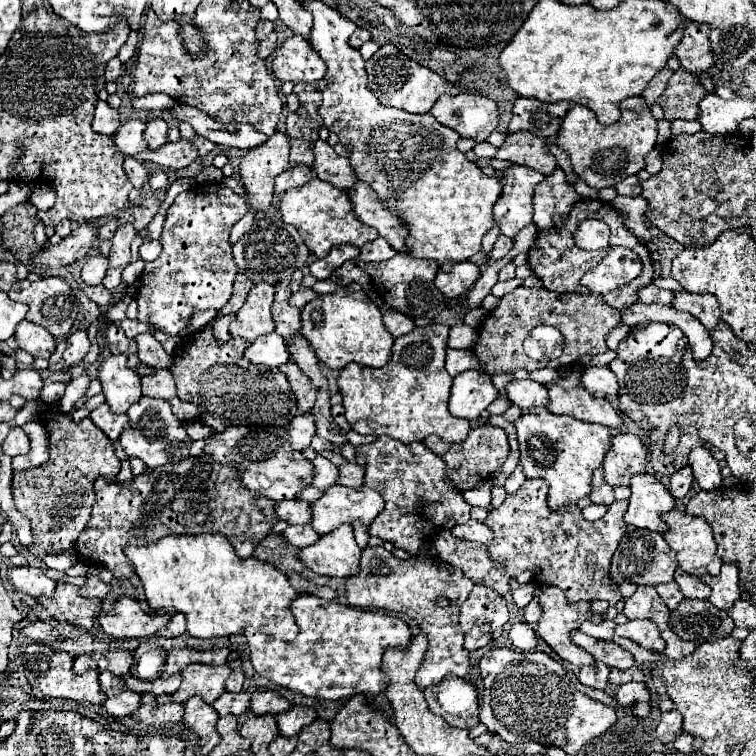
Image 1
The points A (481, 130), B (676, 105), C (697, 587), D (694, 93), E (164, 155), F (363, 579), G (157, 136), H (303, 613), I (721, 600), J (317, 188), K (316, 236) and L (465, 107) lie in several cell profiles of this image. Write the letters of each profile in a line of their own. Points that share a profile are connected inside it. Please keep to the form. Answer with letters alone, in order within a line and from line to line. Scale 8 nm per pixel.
A L
B D
C
E
F
G
H
I
J K

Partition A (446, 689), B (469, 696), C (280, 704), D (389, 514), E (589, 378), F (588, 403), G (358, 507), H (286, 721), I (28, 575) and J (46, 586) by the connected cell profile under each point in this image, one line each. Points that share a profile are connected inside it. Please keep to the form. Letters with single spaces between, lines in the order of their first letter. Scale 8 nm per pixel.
A B
C
D
E
F
G
H
I J

